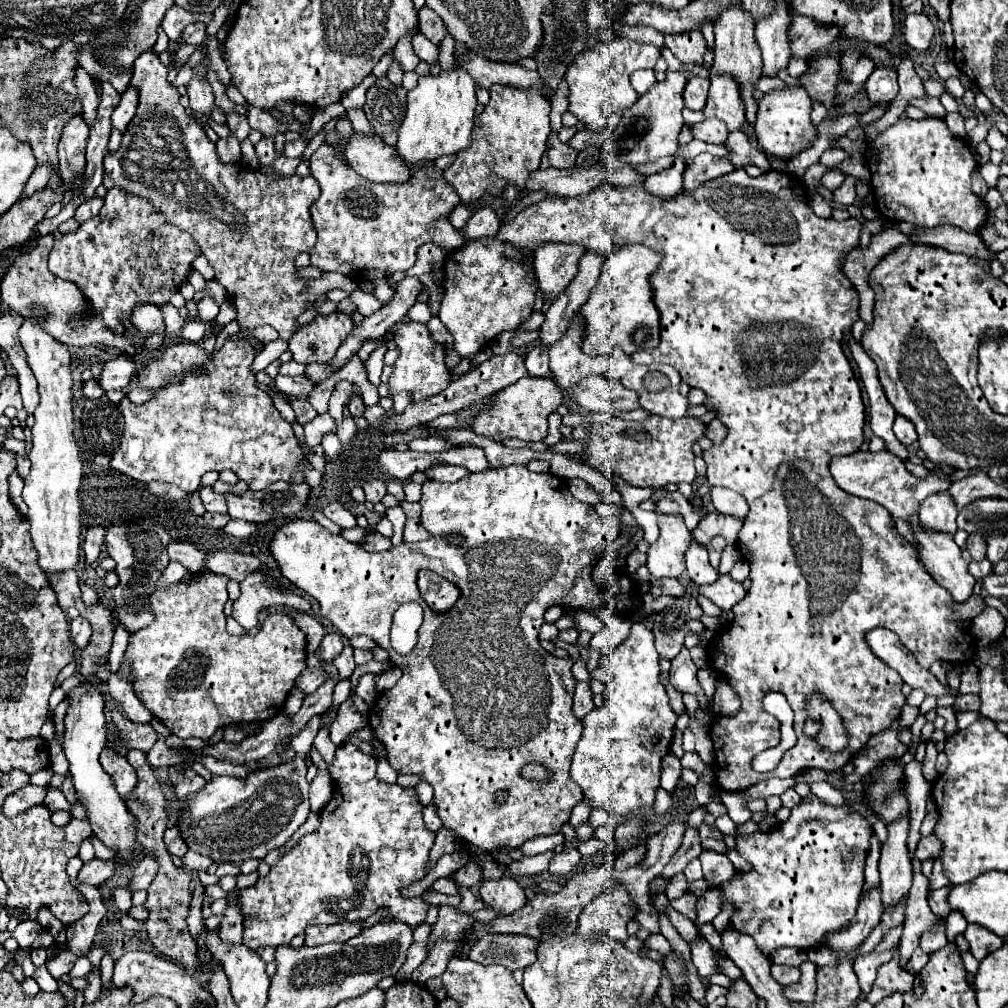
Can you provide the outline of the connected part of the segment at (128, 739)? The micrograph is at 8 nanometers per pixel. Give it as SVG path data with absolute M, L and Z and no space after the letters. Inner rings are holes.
M112 710L112 722L118 732L116 738L124 748L138 748L148 752L158 740L158 732L150 724L134 724L120 710Z

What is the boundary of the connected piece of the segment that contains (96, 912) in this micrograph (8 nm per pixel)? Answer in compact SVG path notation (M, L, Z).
M78 884L76 888L78 888L78 890L86 896L86 900L90 902L90 912L88 912L86 918L78 920L76 924L72 924L72 926L68 928L66 934L68 934L68 950L70 950L70 952L90 950L92 940L94 940L94 934L98 932L98 926L100 926L102 918L104 918L106 912L108 912L98 888L86 886L86 884Z

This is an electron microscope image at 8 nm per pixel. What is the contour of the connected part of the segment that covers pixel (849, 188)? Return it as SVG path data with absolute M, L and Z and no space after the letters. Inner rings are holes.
M846 176L844 184L842 184L838 190L834 190L834 192L832 192L834 200L836 200L838 204L844 204L844 206L850 206L850 204L854 204L854 202L856 202L856 196L854 196L856 182L858 182L858 180L856 180L854 176Z

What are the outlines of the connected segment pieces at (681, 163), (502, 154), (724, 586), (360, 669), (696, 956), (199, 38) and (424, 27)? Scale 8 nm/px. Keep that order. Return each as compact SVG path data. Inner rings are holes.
M676 158L674 164L662 172L650 174L644 180L644 186L650 194L662 196L662 198L672 198L678 192L682 192L682 174L686 168L686 160L684 158Z
M490 88L490 102L484 112L474 118L472 146L460 152L454 164L444 170L444 178L458 192L462 204L472 206L478 198L486 194L502 194L506 184L516 184L524 190L530 172L538 170L540 158L546 150L546 140L550 134L550 102L542 98L540 92L532 88Z
M720 576L712 586L702 586L698 588L698 592L710 598L722 610L730 610L734 604L738 604L746 596L744 586L740 582L734 582L730 576Z
M374 659L363 665L357 666L356 670L350 677L351 684L352 684L351 691L350 691L350 698L355 694L355 688L362 674L365 673L381 674L382 672L388 670L392 666L393 663L390 660L385 660L381 662L381 661L376 661Z
M700 934L700 940L698 942L692 942L690 944L690 952L692 952L692 962L698 970L698 976L704 984L704 988L710 986L710 976L716 974L716 960L714 960L714 950L712 946L706 942L706 938Z
M196 22L190 24L182 30L182 36L178 40L178 44L192 44L192 46L200 46L206 40L206 24Z
M424 6L420 10L420 14L418 14L418 26L420 26L420 32L424 36L428 36L436 46L440 46L440 42L448 34L446 26L442 24L442 18L434 10L430 10L428 6Z

